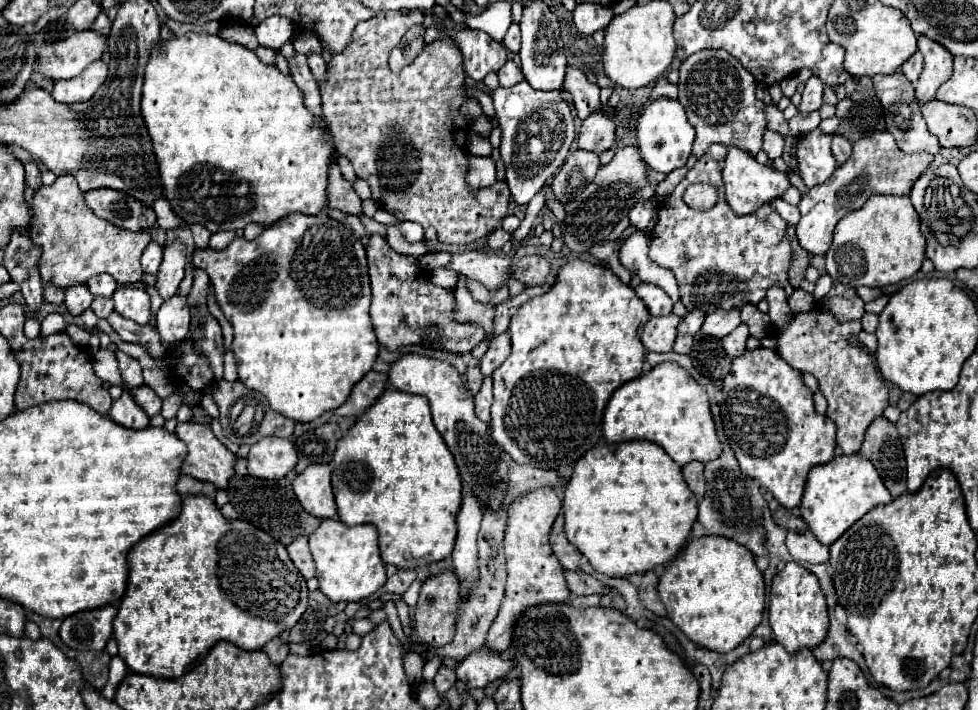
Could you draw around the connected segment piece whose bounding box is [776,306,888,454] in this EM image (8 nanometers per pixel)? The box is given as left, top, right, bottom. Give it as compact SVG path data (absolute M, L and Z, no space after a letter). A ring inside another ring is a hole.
M818 306L810 312L794 314L786 326L776 328L776 352L800 372L816 376L820 392L828 400L826 416L836 424L836 444L842 454L856 454L860 450L866 428L888 406L888 388L872 356L858 342L860 330L860 320L840 322L832 312Z

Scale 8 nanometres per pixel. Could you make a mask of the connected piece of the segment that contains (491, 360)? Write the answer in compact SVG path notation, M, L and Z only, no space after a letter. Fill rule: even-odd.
M504 332L504 334L494 336L490 340L490 344L488 344L488 350L486 350L484 358L480 360L482 374L490 376L498 368L498 364L504 362L504 358L508 356L508 352L510 352L510 334Z

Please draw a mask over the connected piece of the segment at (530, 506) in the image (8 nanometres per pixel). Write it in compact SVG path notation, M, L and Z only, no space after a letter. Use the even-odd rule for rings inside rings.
M538 488L534 492L520 494L512 504L506 506L508 520L506 520L506 532L504 532L504 552L506 552L506 568L508 568L508 582L506 582L506 596L500 608L500 614L496 616L494 624L490 626L490 632L486 636L486 648L494 652L504 652L510 646L512 640L512 626L514 620L520 616L522 610L546 602L564 602L570 594L566 580L564 580L564 568L556 560L548 534L550 528L560 514L562 508L562 496L556 488Z

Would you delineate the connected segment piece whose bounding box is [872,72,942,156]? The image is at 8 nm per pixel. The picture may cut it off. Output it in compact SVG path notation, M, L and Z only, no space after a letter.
M894 72L894 74L878 74L872 78L874 80L874 90L876 96L880 98L884 112L886 112L886 128L892 132L892 136L896 138L900 150L904 150L906 154L914 154L914 152L930 152L932 156L936 156L942 146L938 144L938 138L932 136L926 128L926 122L920 114L920 108L916 104L916 96L914 96L914 84L908 82L902 72Z

